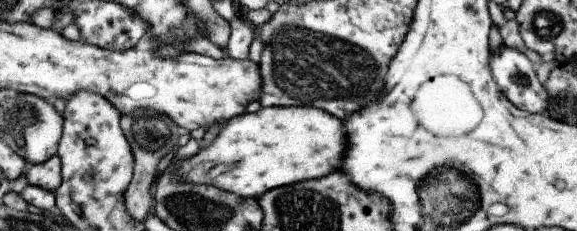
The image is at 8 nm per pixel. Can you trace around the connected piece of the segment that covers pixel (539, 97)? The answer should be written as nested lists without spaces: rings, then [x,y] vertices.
[[[502,45],[500,53],[491,53],[490,70],[504,96],[521,111],[544,114],[548,93],[536,74],[532,61],[516,49]]]

